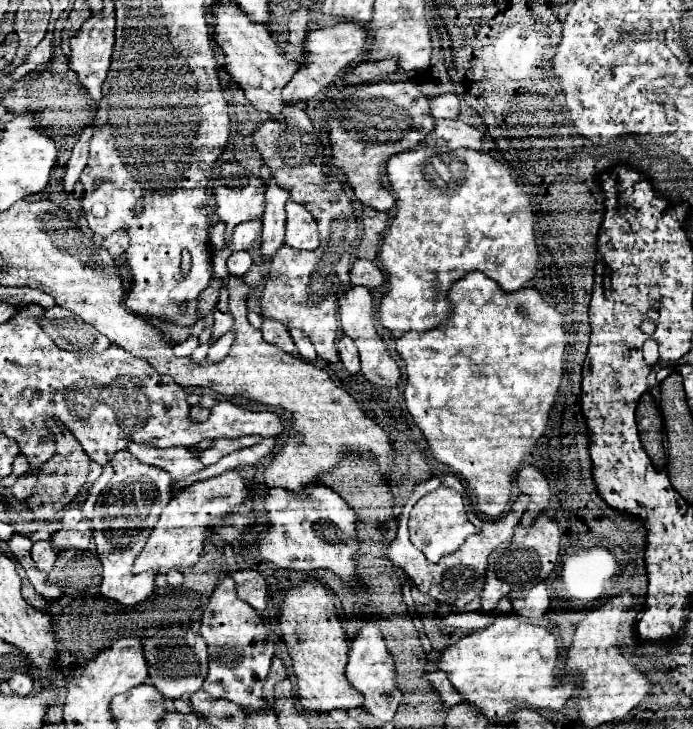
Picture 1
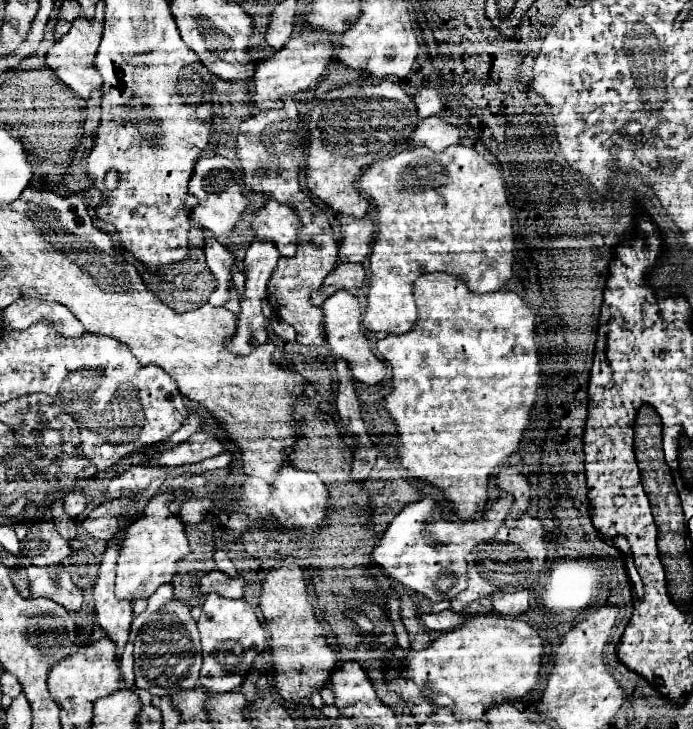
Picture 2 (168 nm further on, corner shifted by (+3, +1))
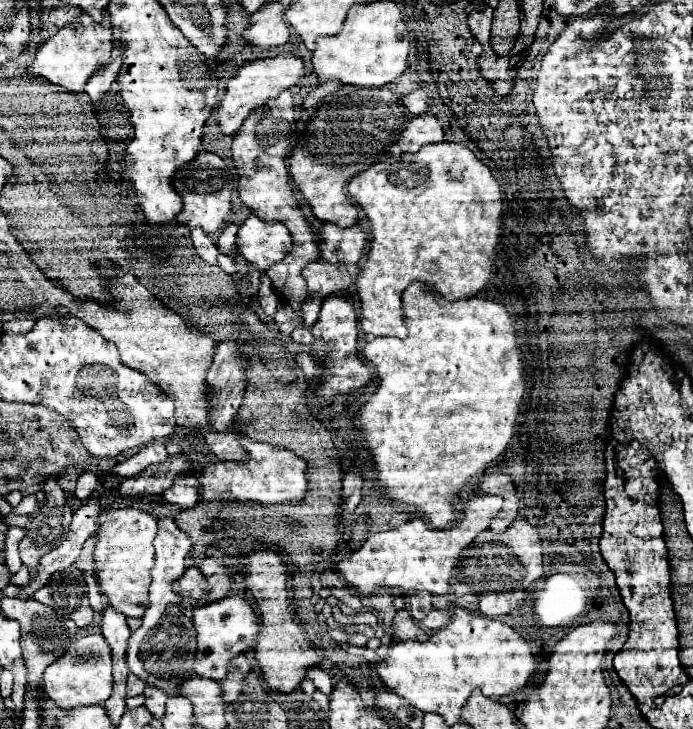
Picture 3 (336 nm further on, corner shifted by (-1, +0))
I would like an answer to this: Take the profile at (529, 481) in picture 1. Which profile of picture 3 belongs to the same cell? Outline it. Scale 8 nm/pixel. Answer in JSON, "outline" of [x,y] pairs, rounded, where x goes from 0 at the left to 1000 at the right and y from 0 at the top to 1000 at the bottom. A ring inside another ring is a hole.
{"outline":[[[709,649],[709,652],[700,652],[697,660],[691,663],[694,674],[697,676],[709,676],[709,679],[723,679],[732,690],[732,698],[743,698],[749,693],[749,684],[746,684],[746,668],[743,663],[737,660],[734,652],[729,649]]]}

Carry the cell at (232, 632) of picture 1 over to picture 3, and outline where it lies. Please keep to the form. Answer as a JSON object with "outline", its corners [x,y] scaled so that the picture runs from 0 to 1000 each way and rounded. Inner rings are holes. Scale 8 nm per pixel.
{"outline":[[[348,816],[322,819],[316,824],[304,824],[290,833],[281,833],[278,855],[284,863],[284,896],[299,898],[304,894],[323,896],[323,909],[332,909],[335,904],[367,888],[368,877],[377,863],[374,844],[365,838],[362,827]]]}

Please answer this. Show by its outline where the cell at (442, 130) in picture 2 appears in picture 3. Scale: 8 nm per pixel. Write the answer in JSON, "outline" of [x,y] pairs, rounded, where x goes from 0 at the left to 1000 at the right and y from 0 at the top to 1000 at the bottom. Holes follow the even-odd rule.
{"outline":[[[622,155],[602,158],[596,166],[590,166],[579,182],[579,204],[599,210],[616,196],[636,196],[642,193],[642,177]]]}

